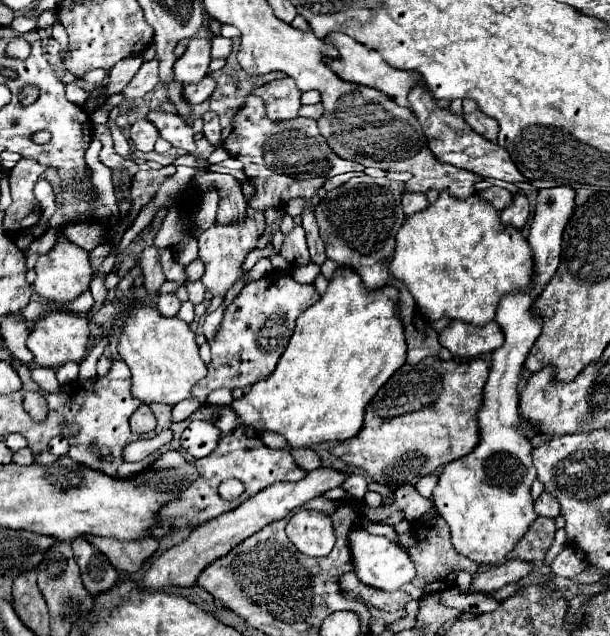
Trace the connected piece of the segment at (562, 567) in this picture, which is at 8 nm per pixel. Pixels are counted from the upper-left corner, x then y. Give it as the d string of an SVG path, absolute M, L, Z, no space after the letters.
M566 547L556 559L554 559L554 563L552 563L552 573L556 575L556 577L568 577L568 579L572 579L572 577L576 577L580 571L584 571L586 567L584 567L584 555L582 555L582 551L578 551L578 549L574 549L574 547Z

